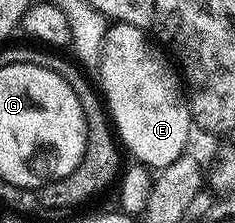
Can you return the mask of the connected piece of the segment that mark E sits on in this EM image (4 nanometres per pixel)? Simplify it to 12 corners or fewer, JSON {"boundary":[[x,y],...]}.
{"boundary":[[133,24],[106,30],[99,87],[118,140],[160,171],[193,124],[183,81]]}

